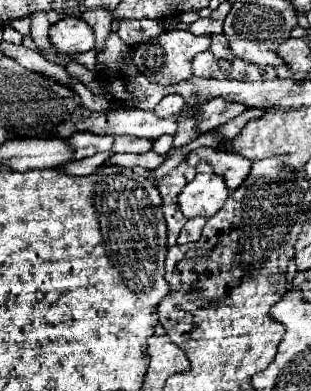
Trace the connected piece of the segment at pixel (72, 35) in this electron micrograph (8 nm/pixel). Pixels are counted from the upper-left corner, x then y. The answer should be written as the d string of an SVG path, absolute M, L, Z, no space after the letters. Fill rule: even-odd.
M64 17L50 27L50 41L60 55L86 53L94 47L94 33L86 21Z

